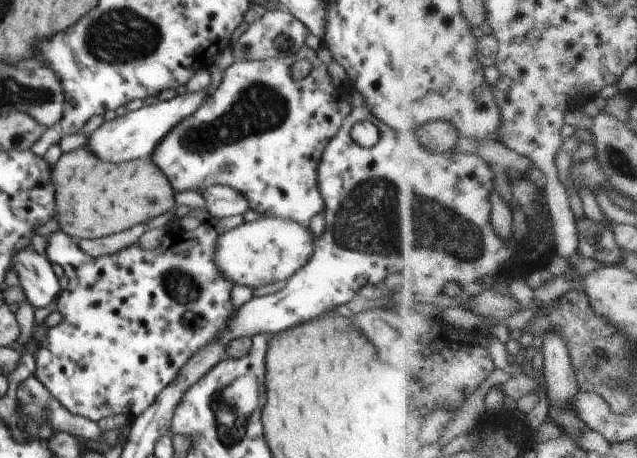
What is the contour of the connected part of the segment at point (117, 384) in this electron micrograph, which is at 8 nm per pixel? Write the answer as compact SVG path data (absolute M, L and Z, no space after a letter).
M243 215L235 217L224 217L217 221L209 221L206 224L201 224L198 228L185 231L178 224L173 224L168 227L164 238L151 251L145 251L138 244L119 251L109 256L92 257L84 253L78 242L71 236L68 236L58 226L48 227L45 233L47 238L46 256L52 264L60 264L64 269L65 275L68 276L68 289L59 296L58 311L64 317L64 320L57 326L50 327L47 338L40 344L40 348L35 358L36 371L34 376L40 381L44 387L49 390L49 393L61 402L72 414L80 415L89 418L91 421L98 422L106 416L114 416L114 414L124 414L129 420L140 416L159 396L160 392L164 390L175 378L178 376L180 369L191 359L198 349L207 345L214 337L223 333L227 329L228 321L231 316L236 313L232 299L230 298L231 290L233 289L233 282L224 278L223 274L216 268L216 263L213 261L213 254L215 253L216 241L222 230L230 230L236 228L238 225L244 223Z

